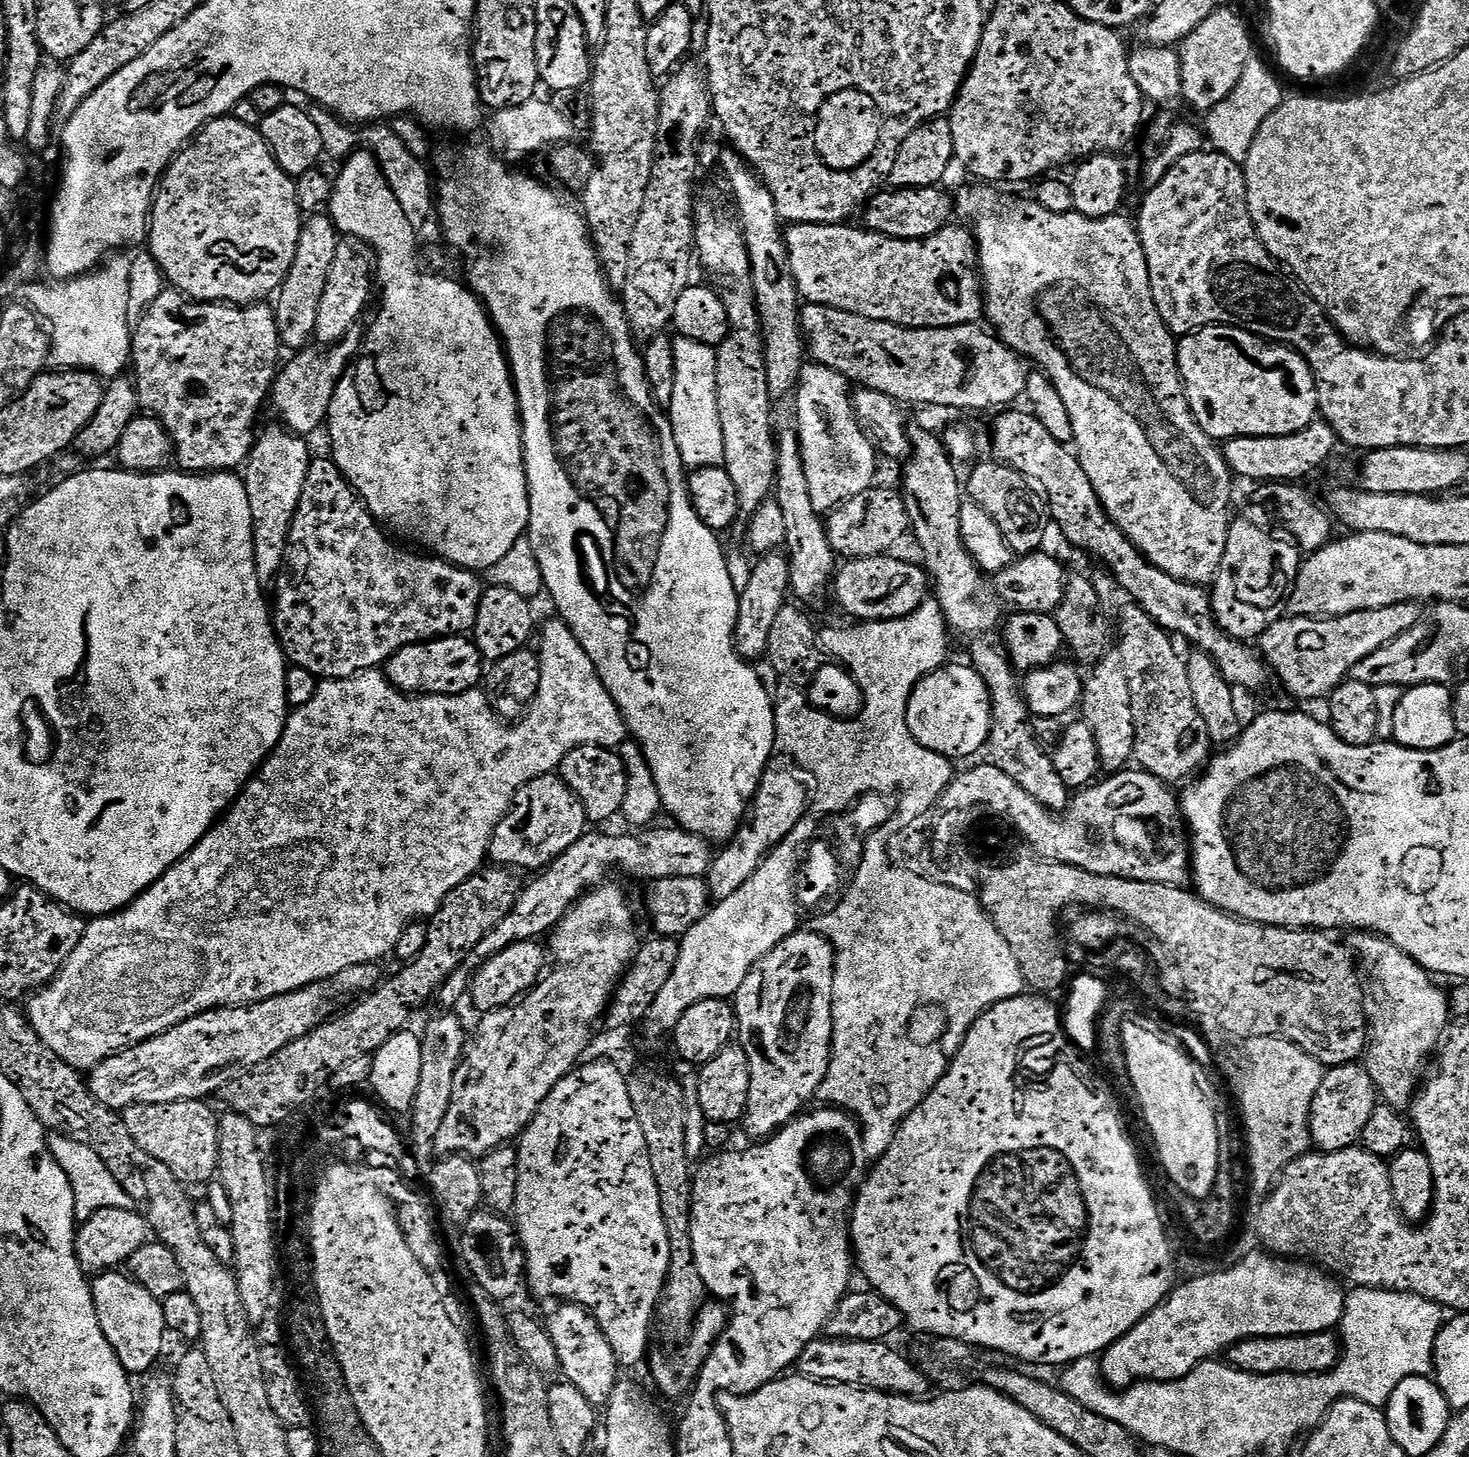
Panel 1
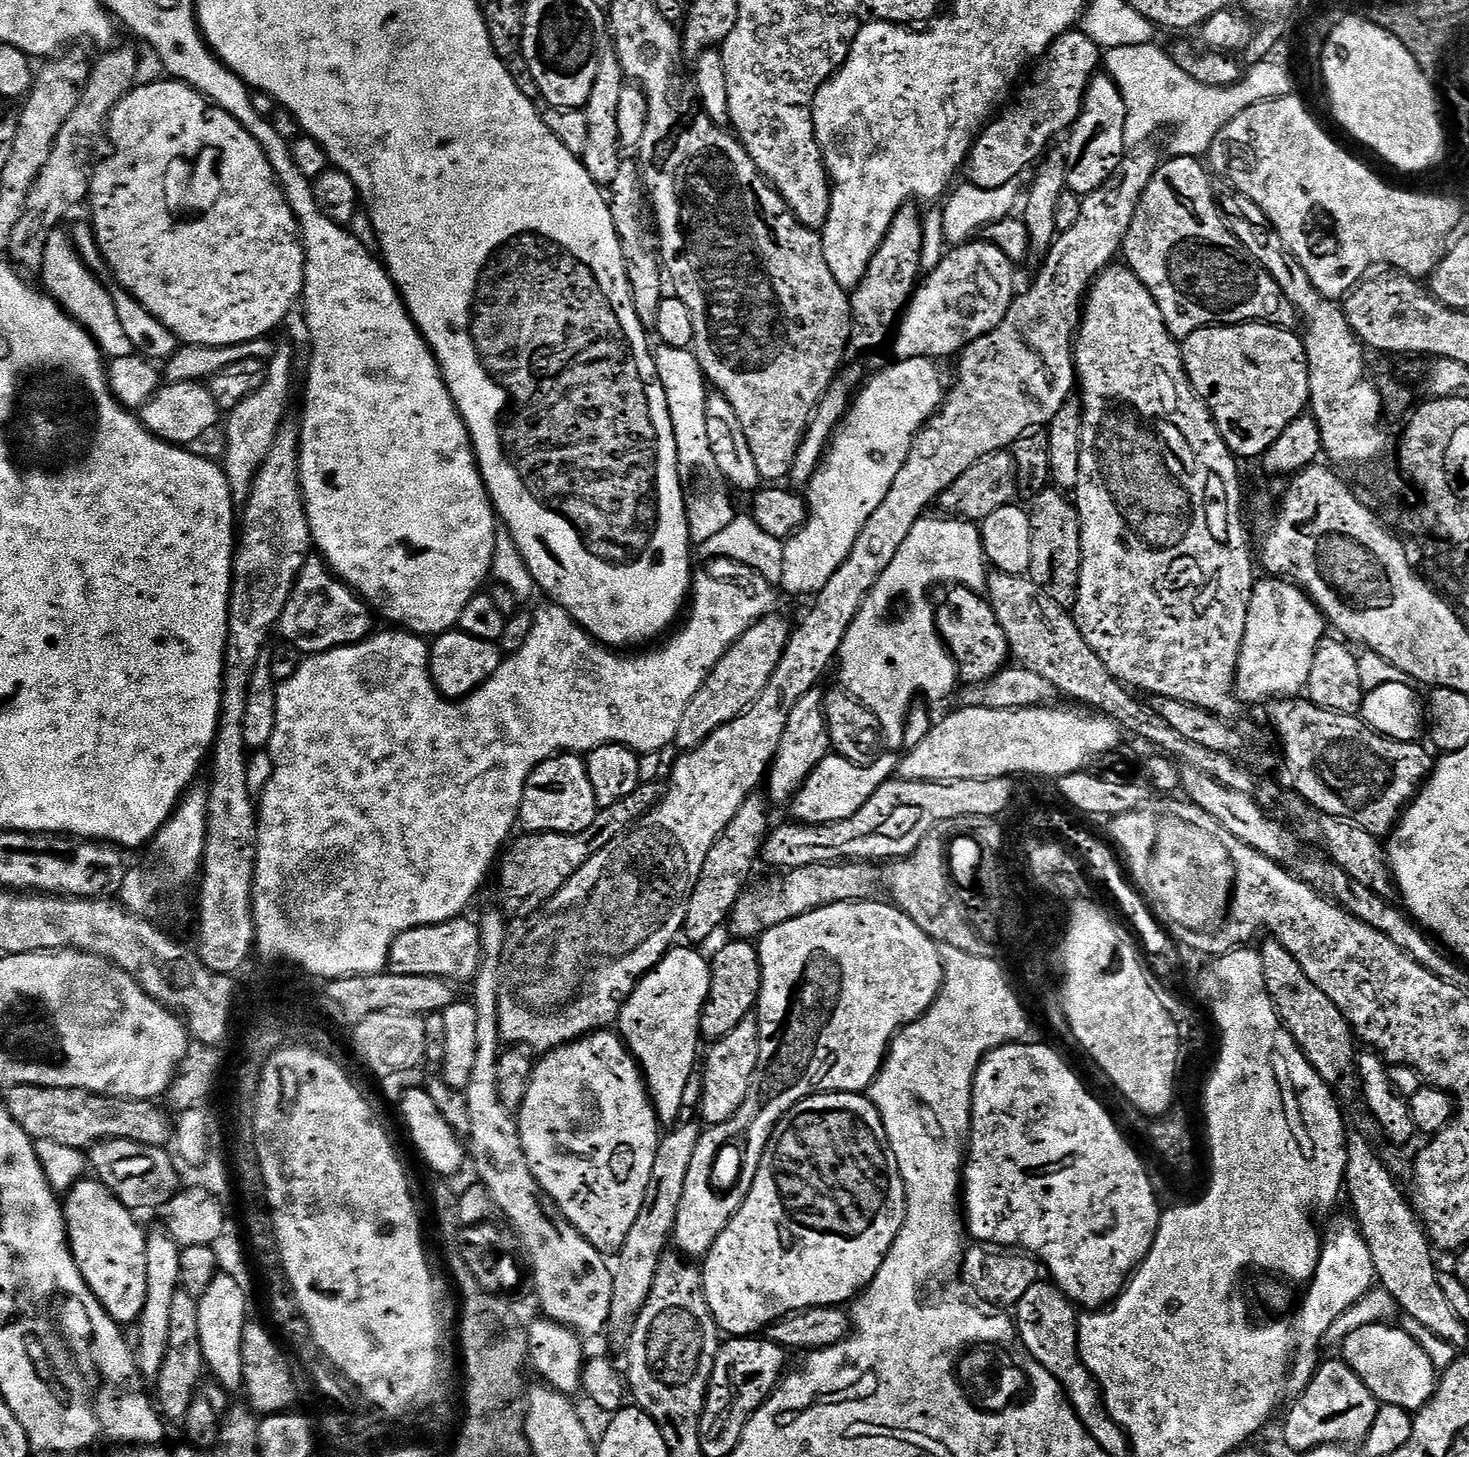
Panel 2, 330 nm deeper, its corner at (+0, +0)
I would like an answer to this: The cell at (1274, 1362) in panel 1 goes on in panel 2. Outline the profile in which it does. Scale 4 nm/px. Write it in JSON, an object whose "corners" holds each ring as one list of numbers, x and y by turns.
{"corners":[[1391,1323,1371,1324,1361,1328,1352,1328,1349,1336,1344,1340,1344,1353,1342,1359,1345,1364,1362,1378,1362,1382,1370,1390,1372,1397,1381,1405,1389,1404,1398,1408,1404,1408,1408,1413,1415,1414,1428,1404,1429,1398,1436,1392,1438,1383,1438,1368,1432,1365,1428,1352,1408,1332,1400,1328,1391,1328]]}

